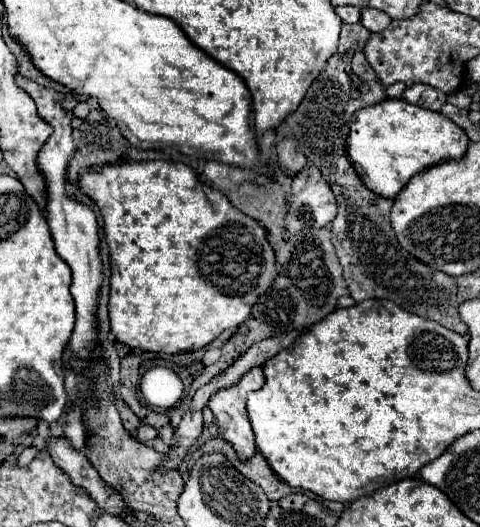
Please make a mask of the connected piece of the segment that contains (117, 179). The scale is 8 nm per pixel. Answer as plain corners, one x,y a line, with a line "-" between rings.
181,162
107,164
101,170
81,174
79,188
95,200
103,214
111,258
109,322
113,336
129,348
165,354
199,350
221,332
235,330
249,320
253,304
277,278
267,230
237,210
225,194
199,182
195,172

